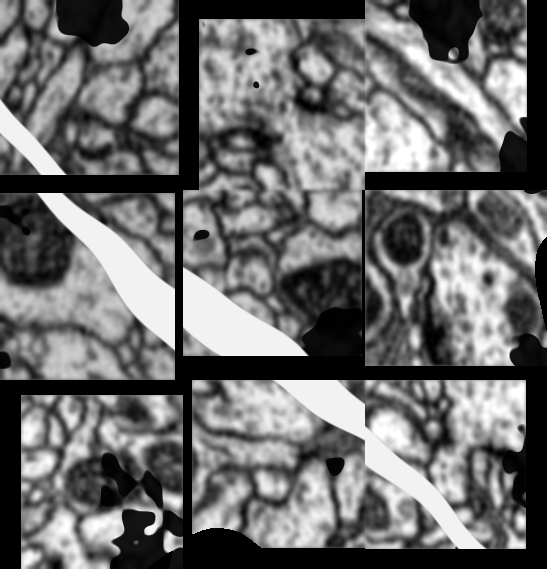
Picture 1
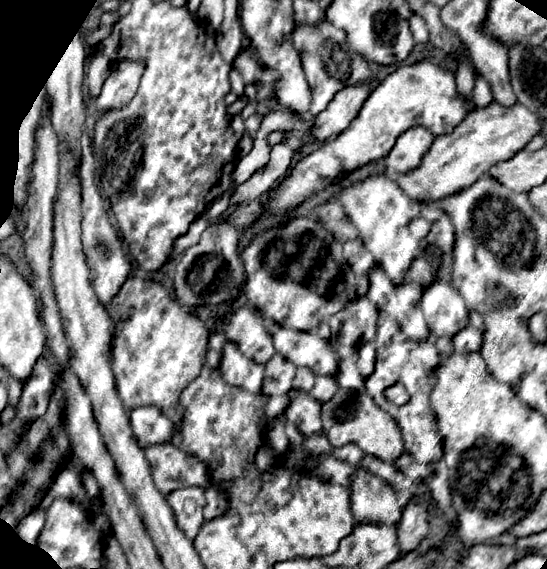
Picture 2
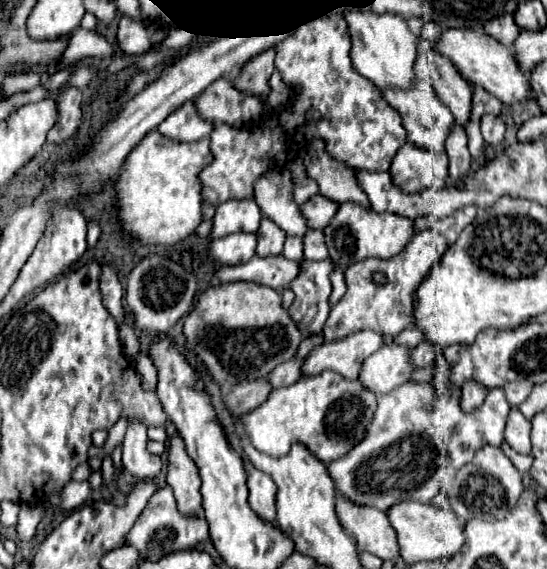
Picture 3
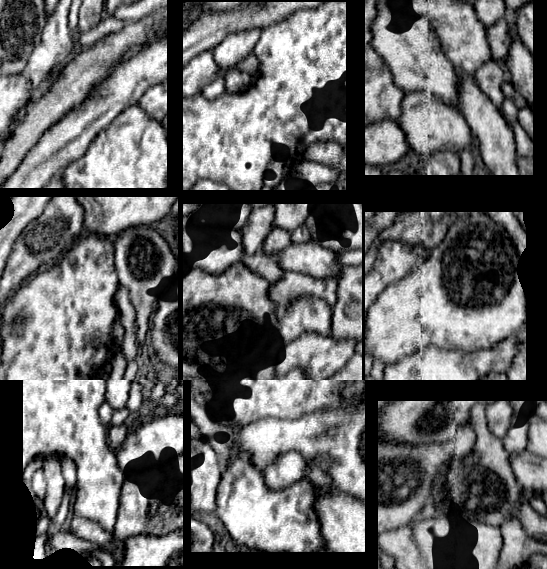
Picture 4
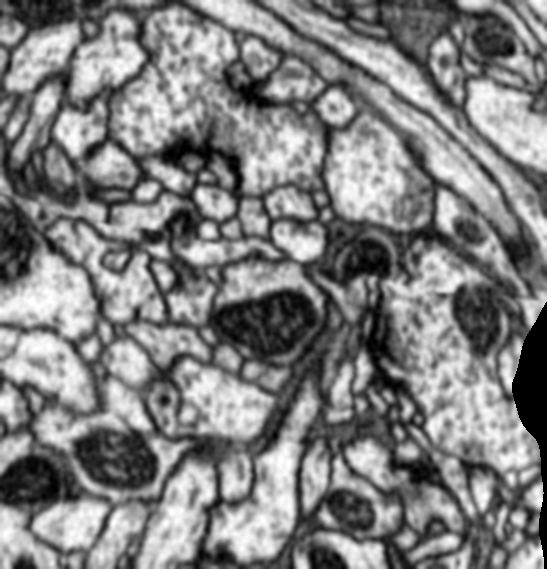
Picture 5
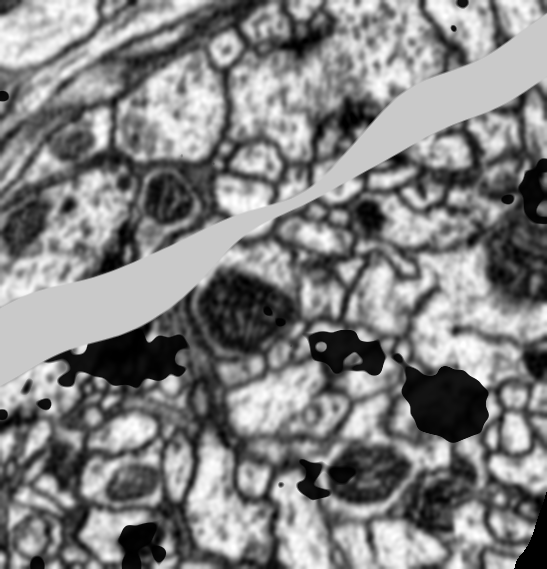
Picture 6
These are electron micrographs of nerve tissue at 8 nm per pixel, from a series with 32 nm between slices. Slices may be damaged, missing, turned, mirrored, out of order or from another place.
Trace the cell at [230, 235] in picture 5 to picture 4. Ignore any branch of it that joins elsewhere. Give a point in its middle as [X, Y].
[279, 239]

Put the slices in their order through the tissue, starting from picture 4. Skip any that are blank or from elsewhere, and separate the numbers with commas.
4, 1, 6, 5, 2, 3

